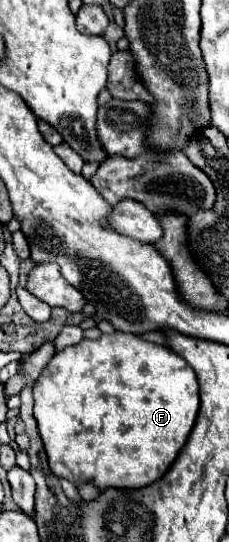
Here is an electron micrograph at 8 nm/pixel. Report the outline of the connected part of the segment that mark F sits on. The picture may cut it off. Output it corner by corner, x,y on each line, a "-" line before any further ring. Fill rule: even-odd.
112,333
112,335
102,335
100,339
92,341
92,339
82,339
78,345
66,347
64,351
56,353
50,363
44,367
42,375
38,377
38,381
34,383
36,395
36,407
34,407
34,419
38,423
38,431
48,455
48,465
52,475
60,477
60,479
68,479
70,483
94,483
98,489
142,489
154,481
158,481
168,467
172,465
172,461
176,459
176,455
180,453
180,449
184,447
192,425
196,421
198,415
198,407
200,407
200,395
198,395
198,381
196,381
196,373
194,369
182,359
178,357
174,351
170,351
164,345
156,345
156,343
148,343
138,335
130,335
130,333

